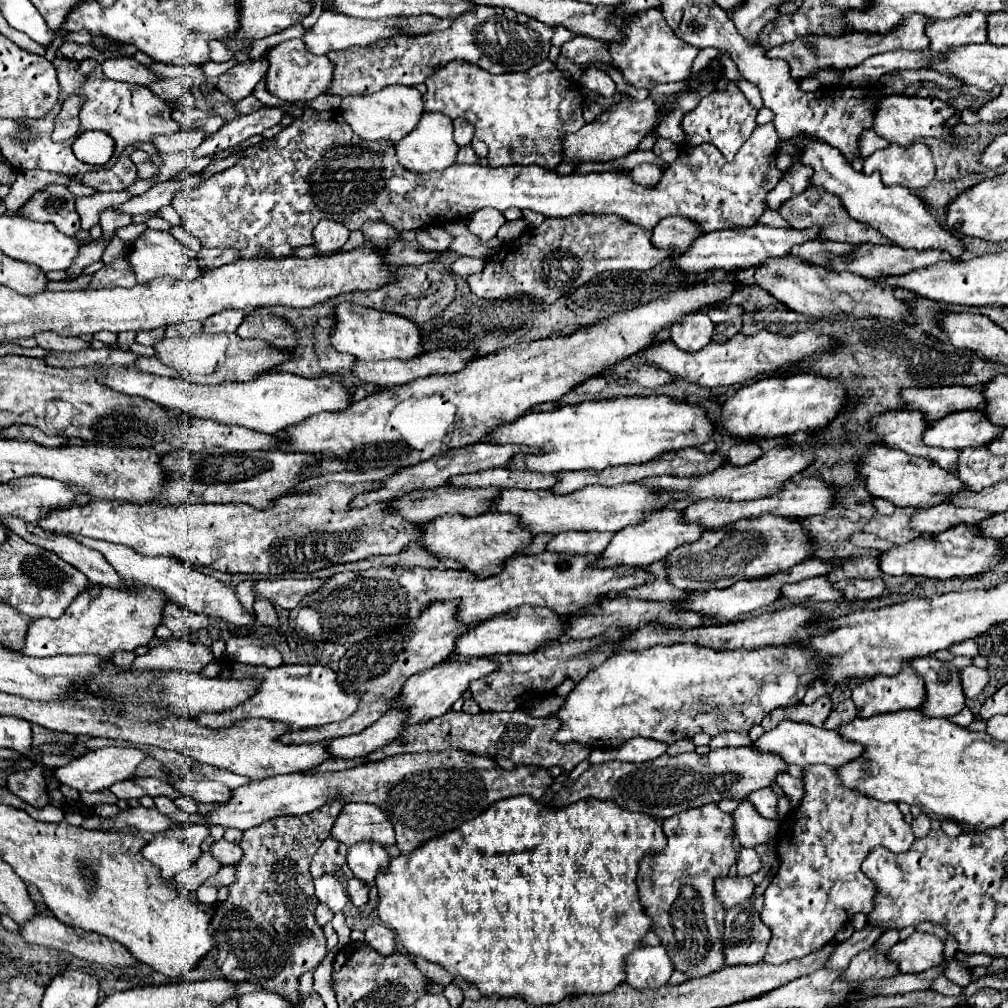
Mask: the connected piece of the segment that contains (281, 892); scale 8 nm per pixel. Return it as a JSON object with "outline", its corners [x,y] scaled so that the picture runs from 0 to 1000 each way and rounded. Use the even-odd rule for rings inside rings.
{"outline":[[[337,793],[323,797],[321,801],[298,809],[298,811],[276,811],[262,814],[258,820],[242,824],[240,844],[242,852],[234,858],[234,876],[228,880],[224,896],[214,898],[210,910],[210,922],[214,932],[216,959],[226,973],[246,973],[272,985],[282,987],[290,997],[298,995],[296,969],[306,961],[313,959],[323,947],[323,934],[317,918],[312,912],[312,902],[315,898],[312,888],[312,872],[306,864],[308,854],[319,834],[327,828],[327,822],[341,797]]]}

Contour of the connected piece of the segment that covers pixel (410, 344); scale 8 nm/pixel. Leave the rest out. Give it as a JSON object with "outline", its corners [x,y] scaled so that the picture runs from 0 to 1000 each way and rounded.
{"outline":[[[349,301],[335,303],[333,311],[333,322],[329,326],[329,344],[333,348],[341,348],[351,352],[357,358],[379,358],[379,356],[409,356],[421,350],[419,344],[419,332],[411,318],[405,318],[403,314],[393,314],[389,311],[377,311],[373,307],[363,307]]]}

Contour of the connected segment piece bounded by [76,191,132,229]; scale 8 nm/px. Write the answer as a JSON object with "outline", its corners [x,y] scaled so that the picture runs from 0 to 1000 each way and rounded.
{"outline":[[[115,189],[115,191],[95,191],[91,195],[77,195],[75,197],[75,209],[81,217],[81,227],[89,227],[99,219],[99,209],[107,203],[121,203],[131,193],[127,189]]]}

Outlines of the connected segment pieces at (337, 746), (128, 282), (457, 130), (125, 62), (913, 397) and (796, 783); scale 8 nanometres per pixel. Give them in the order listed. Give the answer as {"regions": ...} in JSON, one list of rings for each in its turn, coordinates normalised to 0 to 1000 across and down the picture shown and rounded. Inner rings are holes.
{"regions":[[[[381,707],[377,715],[361,723],[359,727],[335,731],[325,735],[325,745],[331,753],[351,753],[351,751],[363,751],[365,747],[385,739],[385,735],[391,735],[397,731],[401,719],[401,707]]],[[[123,251],[123,253],[117,253],[109,263],[103,263],[99,269],[95,269],[87,281],[87,287],[131,285],[131,283],[135,283],[135,275]]],[[[450,118],[450,140],[460,146],[460,144],[466,144],[468,140],[468,134],[470,134],[470,126],[460,120],[460,118]]],[[[111,57],[101,63],[101,70],[105,76],[113,80],[125,80],[125,82],[135,82],[135,84],[147,84],[151,80],[157,80],[159,76],[151,72],[149,66],[137,63],[135,59],[123,59],[123,57]]],[[[923,384],[923,386],[897,386],[895,396],[903,406],[915,408],[923,420],[938,414],[940,410],[972,406],[976,404],[976,394],[972,384]]],[[[776,767],[776,769],[772,769],[770,777],[772,777],[772,779],[776,781],[776,785],[784,791],[786,803],[794,801],[794,795],[796,795],[796,789],[798,789],[798,779],[796,779],[796,775],[794,775],[794,773],[788,773],[788,771],[782,769],[782,767]]]]}

